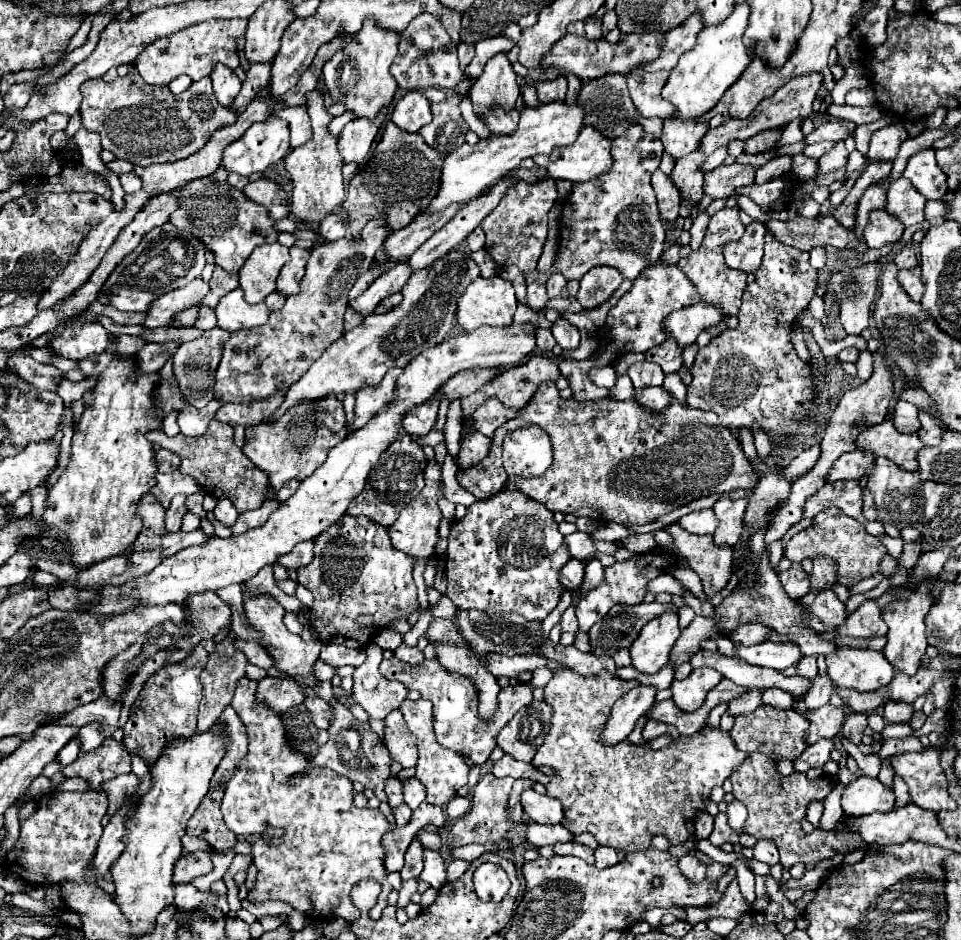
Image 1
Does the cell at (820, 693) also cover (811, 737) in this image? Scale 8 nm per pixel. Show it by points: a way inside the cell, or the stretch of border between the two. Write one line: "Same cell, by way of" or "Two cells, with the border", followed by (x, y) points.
Two cells, with the border (803, 699), (804, 703), (806, 703), (806, 707), (808, 707), (808, 711), (814, 711), (817, 708), (820, 708), (821, 706), (827, 705), (829, 703)

